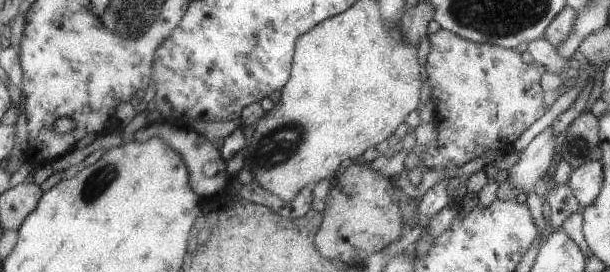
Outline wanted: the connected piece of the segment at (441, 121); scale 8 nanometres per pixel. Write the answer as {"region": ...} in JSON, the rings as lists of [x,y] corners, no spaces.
{"region":[[[443,29],[428,35],[430,50],[426,56],[424,68],[431,87],[430,100],[436,106],[434,123],[436,138],[430,144],[424,145],[424,150],[417,157],[412,157],[412,165],[422,167],[423,174],[427,171],[452,169],[478,158],[486,152],[496,152],[499,155],[509,154],[513,143],[521,137],[532,123],[547,112],[547,106],[542,104],[542,88],[538,84],[544,66],[533,61],[524,64],[516,49],[504,49],[485,43],[472,43]]]}

